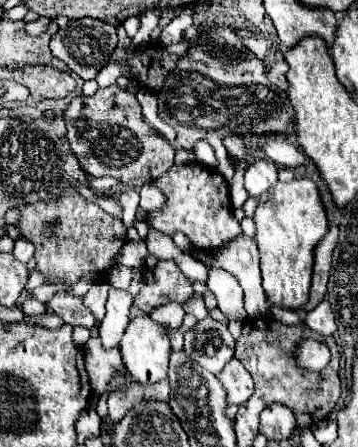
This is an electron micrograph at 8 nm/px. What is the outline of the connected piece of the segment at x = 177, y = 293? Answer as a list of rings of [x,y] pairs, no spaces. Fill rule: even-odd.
[[[148,256],[142,266],[144,286],[134,298],[134,308],[150,314],[156,306],[168,302],[186,302],[192,298],[192,282],[182,274],[174,260],[158,260]]]

